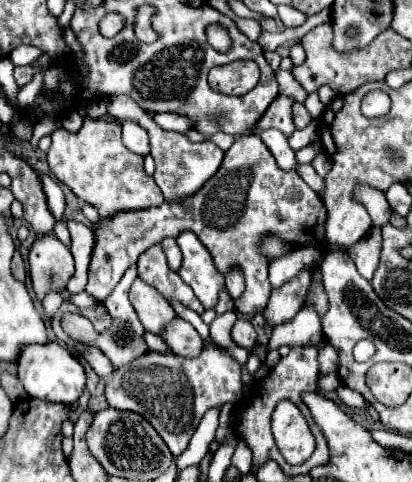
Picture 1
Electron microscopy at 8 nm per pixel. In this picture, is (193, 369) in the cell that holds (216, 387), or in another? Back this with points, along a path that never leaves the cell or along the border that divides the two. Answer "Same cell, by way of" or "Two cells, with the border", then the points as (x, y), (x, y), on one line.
Same cell, by way of (197, 377)

